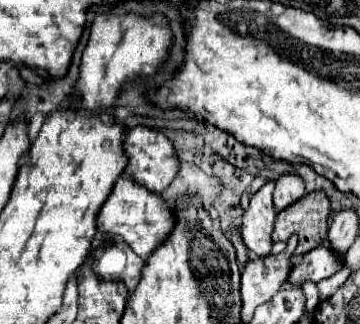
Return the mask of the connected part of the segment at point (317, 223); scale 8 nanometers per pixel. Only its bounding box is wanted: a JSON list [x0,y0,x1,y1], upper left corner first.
[273,191,331,255]

